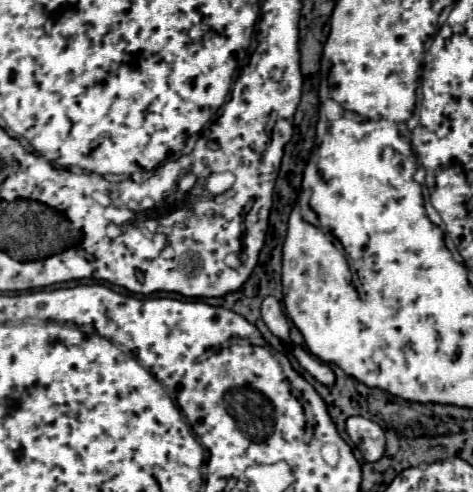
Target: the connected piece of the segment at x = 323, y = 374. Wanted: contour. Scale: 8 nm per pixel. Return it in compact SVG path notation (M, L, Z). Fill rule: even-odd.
M293 347L293 355L297 357L297 361L319 381L319 383L323 383L323 385L331 385L333 381L335 381L335 375L333 375L333 371L325 365L325 363L321 363L321 361L317 361L309 351L305 351L305 349L301 349L301 347Z

